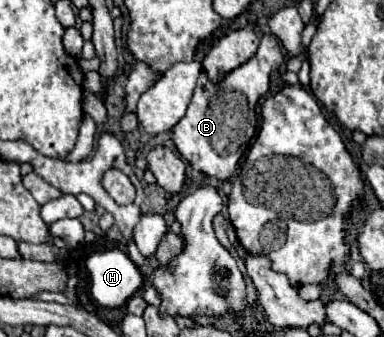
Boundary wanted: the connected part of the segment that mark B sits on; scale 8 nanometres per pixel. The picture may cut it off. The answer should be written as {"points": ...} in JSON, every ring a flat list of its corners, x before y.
{"points":[[267,34,261,38,261,46,253,58,249,58,239,68,227,72,221,80,211,82,201,70,193,98,189,102,187,114,171,128,171,140,177,146,181,158,185,158,197,172,203,172,221,182,235,174,235,168,245,154,249,140,255,136,257,112,253,108,261,96,271,88,271,74,285,62,283,48,277,36]]}

